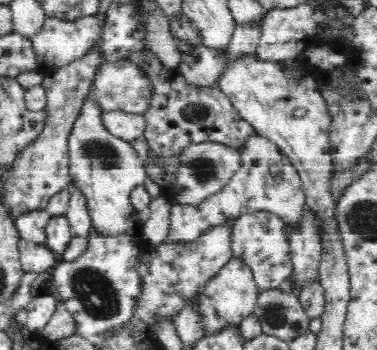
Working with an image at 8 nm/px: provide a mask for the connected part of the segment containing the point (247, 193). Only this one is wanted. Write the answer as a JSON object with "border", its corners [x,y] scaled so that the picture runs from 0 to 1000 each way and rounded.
{"border":[[[682,386],[637,446],[639,477],[618,500],[607,531],[528,591],[456,586],[448,683],[504,691],[538,663],[618,631],[639,614],[682,603],[724,606],[759,643],[767,669],[809,626],[812,563],[790,494],[729,414]]]}

